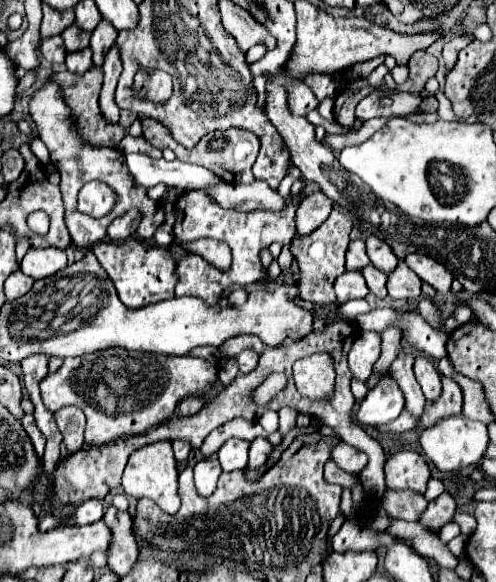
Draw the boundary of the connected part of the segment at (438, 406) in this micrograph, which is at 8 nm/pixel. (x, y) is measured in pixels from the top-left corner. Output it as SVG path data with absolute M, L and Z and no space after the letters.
M443 376L441 382L443 382L443 394L441 394L435 402L427 404L427 410L423 410L423 414L421 414L421 418L419 418L419 424L421 424L423 428L433 426L433 424L439 422L441 418L459 416L459 414L461 414L463 394L461 394L459 384L457 384L453 378L447 378L447 376Z

